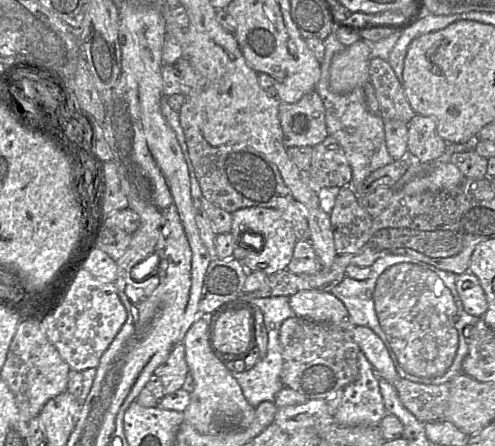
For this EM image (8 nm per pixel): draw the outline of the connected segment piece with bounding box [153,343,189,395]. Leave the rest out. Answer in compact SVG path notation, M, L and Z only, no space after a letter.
M183 343L176 344L166 361L159 365L153 373L161 381L165 395L182 389L188 374L189 368L185 358Z

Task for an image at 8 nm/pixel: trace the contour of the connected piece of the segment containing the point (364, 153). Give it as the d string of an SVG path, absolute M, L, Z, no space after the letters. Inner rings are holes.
M333 30L324 40L325 55L321 62L321 76L315 88L325 107L325 122L328 135L340 144L352 169L352 182L349 185L359 196L364 195L362 186L371 172L394 162L388 152L384 133L384 121L381 115L372 113L366 104L364 89L355 88L351 92L338 95L329 89L329 67L332 59L346 46L336 37Z

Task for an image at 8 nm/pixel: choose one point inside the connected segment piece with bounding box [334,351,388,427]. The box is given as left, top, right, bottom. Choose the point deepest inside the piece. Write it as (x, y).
(362, 404)

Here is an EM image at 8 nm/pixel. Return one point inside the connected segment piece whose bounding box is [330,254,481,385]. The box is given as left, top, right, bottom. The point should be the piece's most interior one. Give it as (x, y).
(414, 307)

